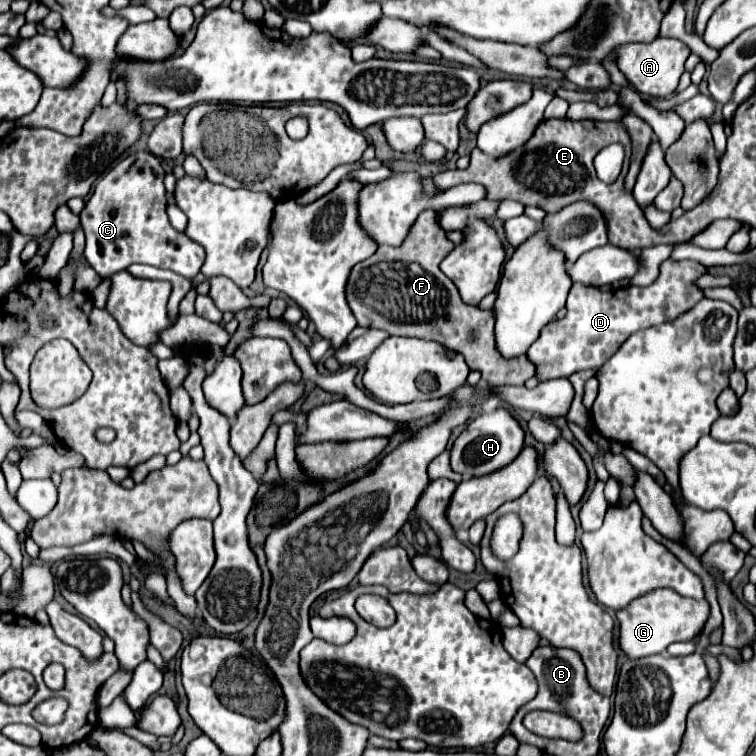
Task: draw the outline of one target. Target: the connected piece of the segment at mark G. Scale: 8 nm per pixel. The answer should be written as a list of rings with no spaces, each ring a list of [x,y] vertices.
[[[657,589],[633,601],[633,605],[615,613],[619,621],[619,649],[629,659],[663,653],[675,641],[691,641],[709,617],[709,603],[705,599],[685,599],[671,589]]]

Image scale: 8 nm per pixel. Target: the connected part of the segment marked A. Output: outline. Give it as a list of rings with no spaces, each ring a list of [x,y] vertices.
[[[657,37],[653,43],[627,43],[615,49],[615,63],[627,81],[643,95],[651,97],[669,97],[679,85],[679,77],[685,71],[685,61],[691,49],[679,39]]]

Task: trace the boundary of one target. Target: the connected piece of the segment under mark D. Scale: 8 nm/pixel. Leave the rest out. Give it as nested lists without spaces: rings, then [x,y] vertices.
[[[667,259],[661,263],[659,277],[649,287],[629,285],[625,289],[601,291],[581,283],[573,285],[567,297],[567,317],[551,321],[527,351],[527,359],[535,365],[537,381],[571,377],[587,369],[597,371],[631,333],[661,325],[697,305],[703,299],[703,289],[699,289],[695,281],[705,273],[707,267],[697,261]]]

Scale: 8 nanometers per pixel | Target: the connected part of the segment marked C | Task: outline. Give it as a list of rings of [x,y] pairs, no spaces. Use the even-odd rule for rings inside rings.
[[[139,151],[111,167],[97,183],[79,217],[87,237],[85,259],[101,277],[111,277],[133,263],[169,269],[187,279],[197,277],[205,251],[201,245],[185,237],[185,233],[179,233],[171,227],[165,213],[167,199],[163,175],[165,171],[161,161],[149,151]]]

